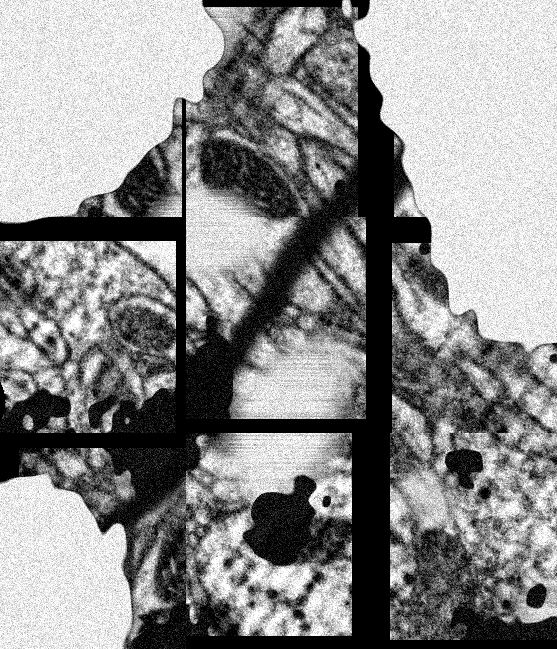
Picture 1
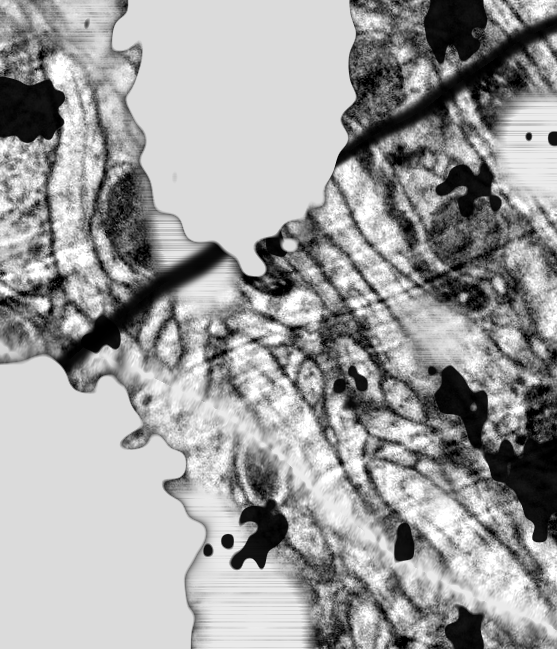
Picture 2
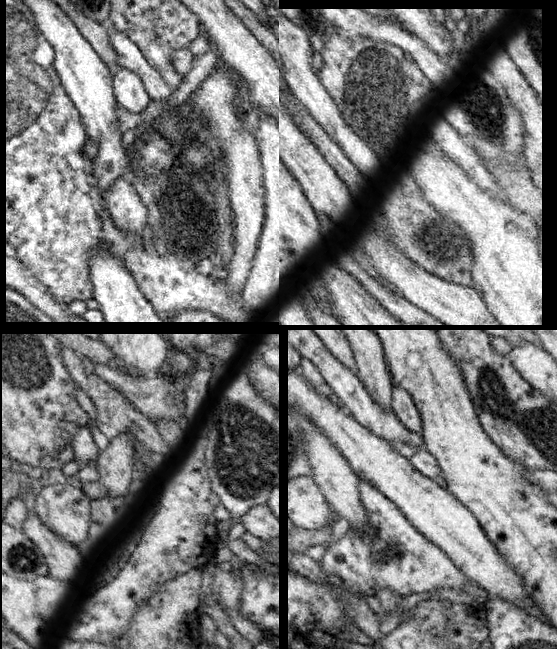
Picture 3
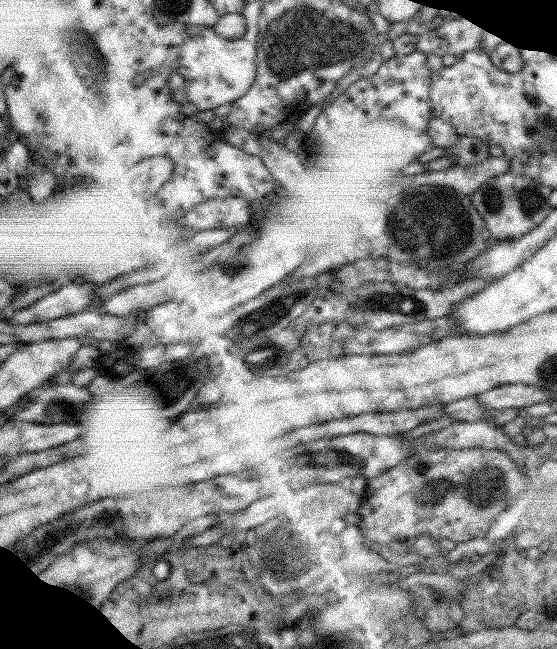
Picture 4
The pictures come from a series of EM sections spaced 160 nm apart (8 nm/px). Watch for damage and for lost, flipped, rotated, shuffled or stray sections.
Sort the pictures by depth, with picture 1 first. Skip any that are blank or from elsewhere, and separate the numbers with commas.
1, 3, 2, 4

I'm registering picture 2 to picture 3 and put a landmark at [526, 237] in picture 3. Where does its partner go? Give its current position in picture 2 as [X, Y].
[540, 221]

